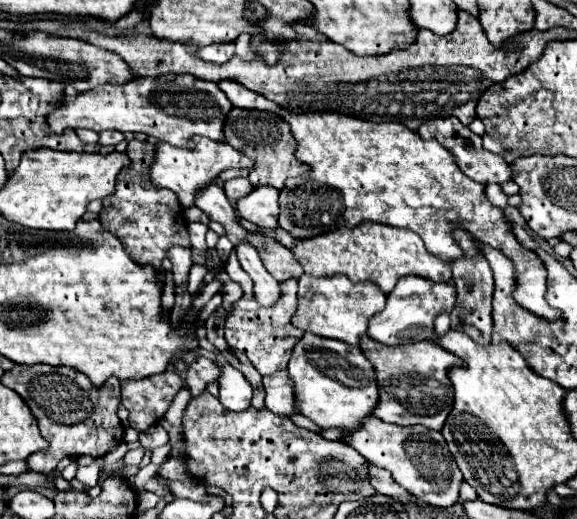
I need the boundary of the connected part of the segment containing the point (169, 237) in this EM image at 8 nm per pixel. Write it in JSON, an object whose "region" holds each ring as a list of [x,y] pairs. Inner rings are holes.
{"region":[[[149,185],[141,193],[135,193],[133,199],[119,199],[119,191],[117,191],[111,197],[103,199],[99,221],[109,233],[121,239],[129,257],[137,265],[151,265],[157,271],[159,275],[157,279],[161,279],[163,285],[165,285],[165,269],[161,267],[161,261],[167,255],[167,251],[173,245],[191,247],[187,223],[183,221],[183,207],[177,195],[173,195],[173,191],[167,191],[167,189]]]}

